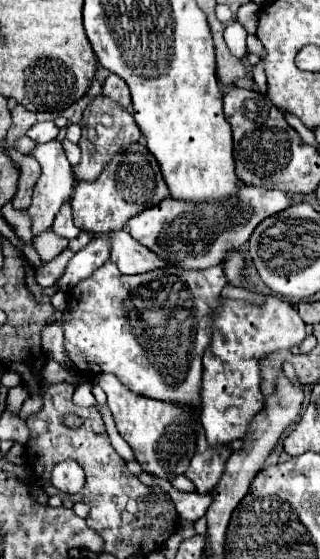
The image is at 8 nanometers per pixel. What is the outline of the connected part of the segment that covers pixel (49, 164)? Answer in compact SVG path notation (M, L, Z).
M58 139L37 144L29 154L42 167L42 175L34 187L32 205L28 207L28 213L32 215L32 233L38 235L42 233L42 199L56 199L56 193L72 193L74 177Z

